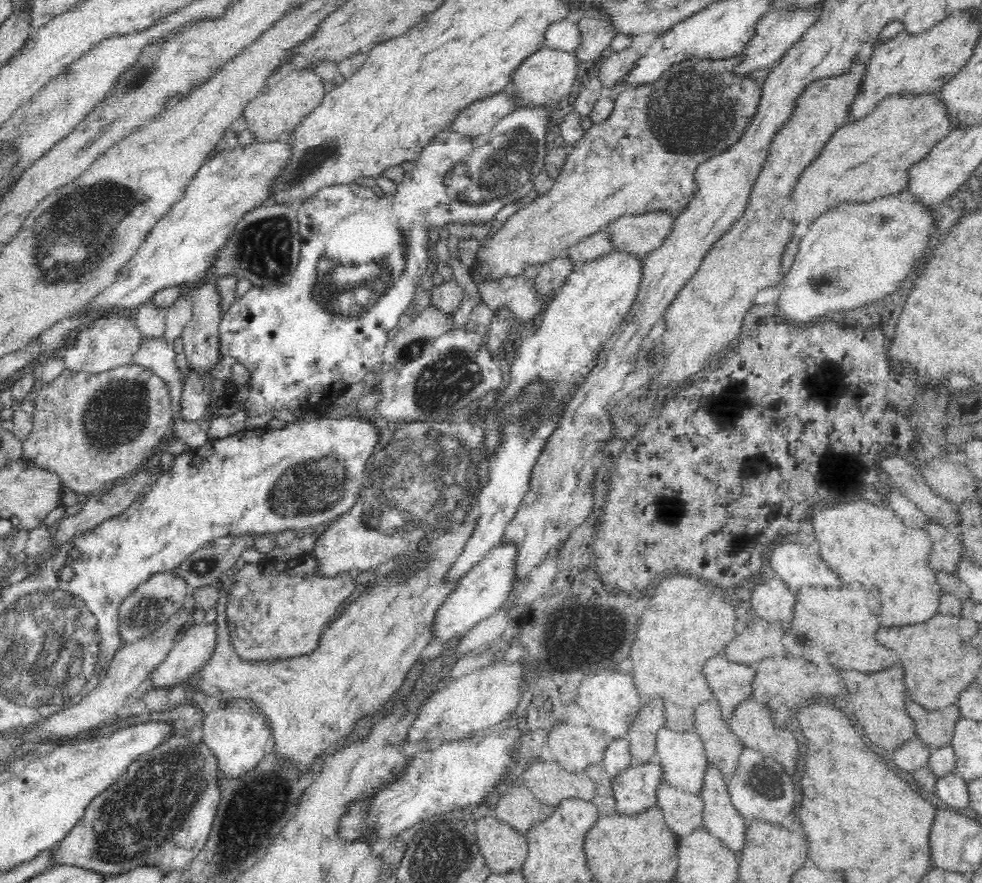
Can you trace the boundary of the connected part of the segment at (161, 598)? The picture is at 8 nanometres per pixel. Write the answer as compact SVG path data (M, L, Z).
M166 571L158 572L150 576L146 582L139 584L125 599L122 599L118 607L118 619L123 644L133 643L138 638L144 638L144 634L146 634L146 630L126 626L126 618L130 616L130 610L140 606L142 602L154 602L158 606L158 614L160 614L158 626L164 626L172 614L183 609L187 586L187 582L180 576L174 576Z

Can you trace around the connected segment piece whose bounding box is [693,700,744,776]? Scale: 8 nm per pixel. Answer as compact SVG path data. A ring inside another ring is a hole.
M708 700L694 709L693 730L701 738L705 755L726 776L737 766L743 742L731 731L717 700Z

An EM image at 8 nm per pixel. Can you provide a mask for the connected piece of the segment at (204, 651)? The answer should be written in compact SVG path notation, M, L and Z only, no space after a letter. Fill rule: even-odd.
M215 624L193 625L170 649L164 660L150 671L148 686L154 690L170 690L172 686L185 683L208 662L216 644Z

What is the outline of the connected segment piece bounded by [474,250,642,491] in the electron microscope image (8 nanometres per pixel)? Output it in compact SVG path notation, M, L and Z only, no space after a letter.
M614 250L604 258L575 267L573 273L566 278L564 286L550 298L537 321L534 335L522 338L522 343L516 348L510 368L510 383L501 392L498 402L488 408L484 432L478 443L478 466L474 468L474 476L478 480L476 491L487 484L490 462L504 442L504 428L507 427L507 420L503 418L504 408L523 400L526 396L524 392L532 384L543 386L544 398L532 404L532 408L528 408L516 420L524 435L530 435L532 430L536 430L558 408L563 408L571 391L581 385L594 368L600 349L621 327L630 312L641 276L641 260Z

